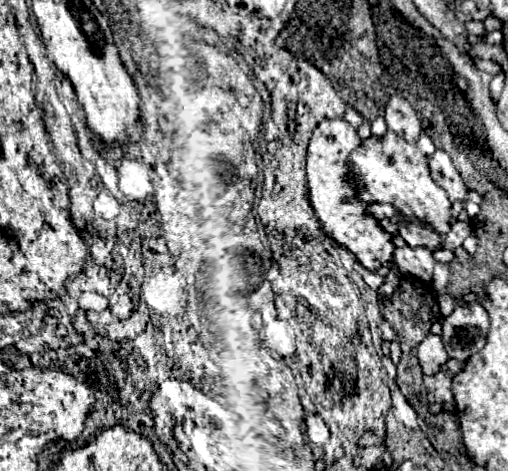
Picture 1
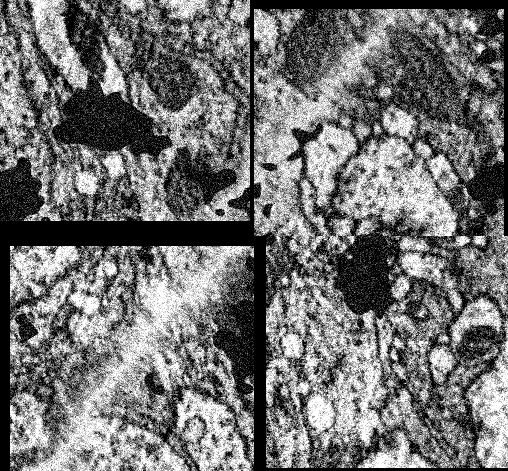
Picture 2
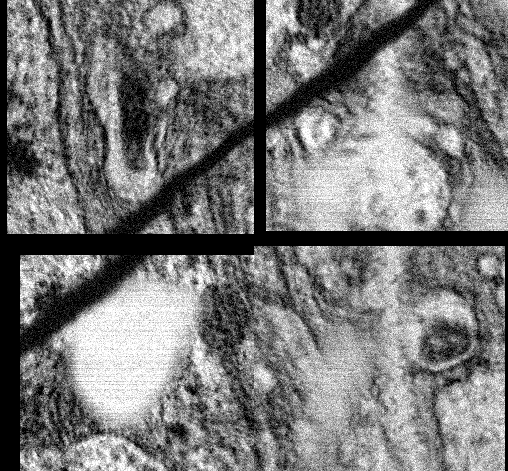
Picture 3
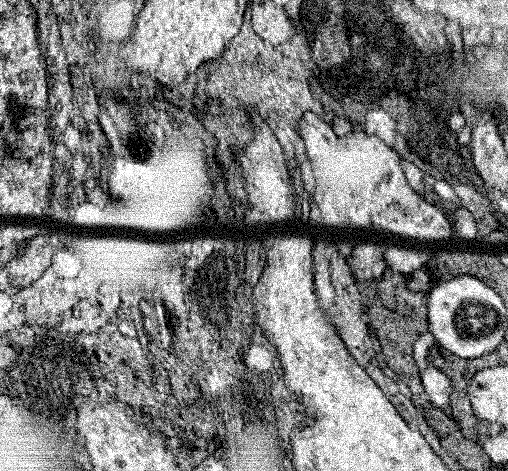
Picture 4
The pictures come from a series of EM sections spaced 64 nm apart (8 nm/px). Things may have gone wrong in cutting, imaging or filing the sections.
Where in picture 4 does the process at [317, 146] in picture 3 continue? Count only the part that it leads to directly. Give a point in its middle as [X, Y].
[319, 137]

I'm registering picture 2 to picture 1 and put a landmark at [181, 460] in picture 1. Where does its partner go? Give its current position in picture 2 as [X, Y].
[198, 462]

